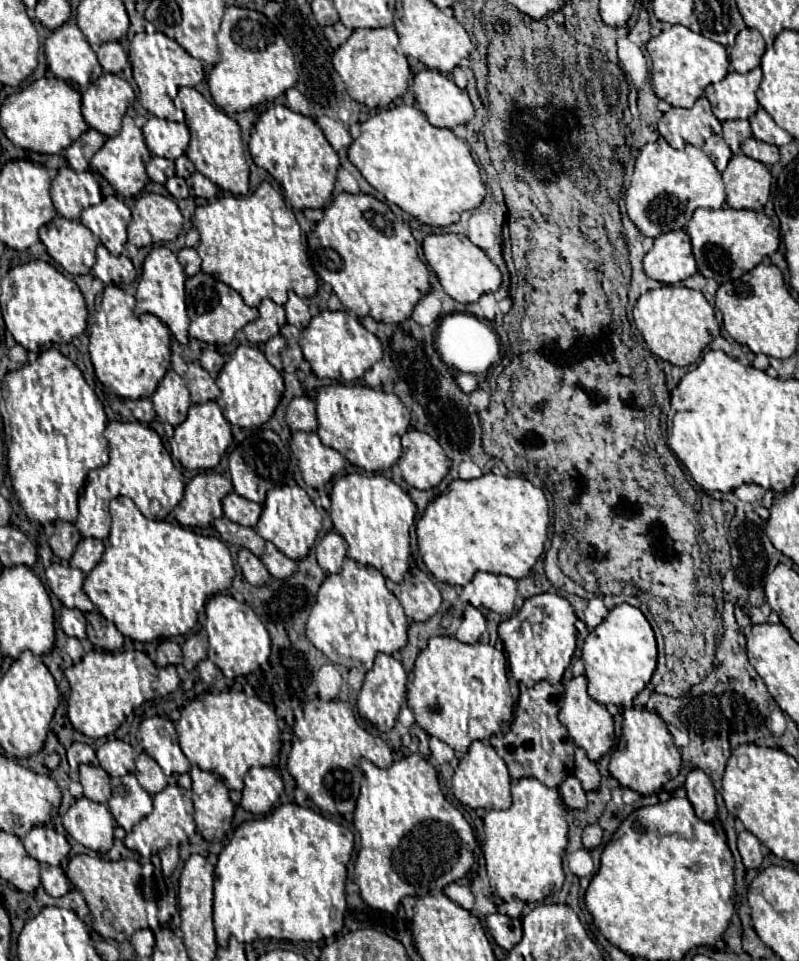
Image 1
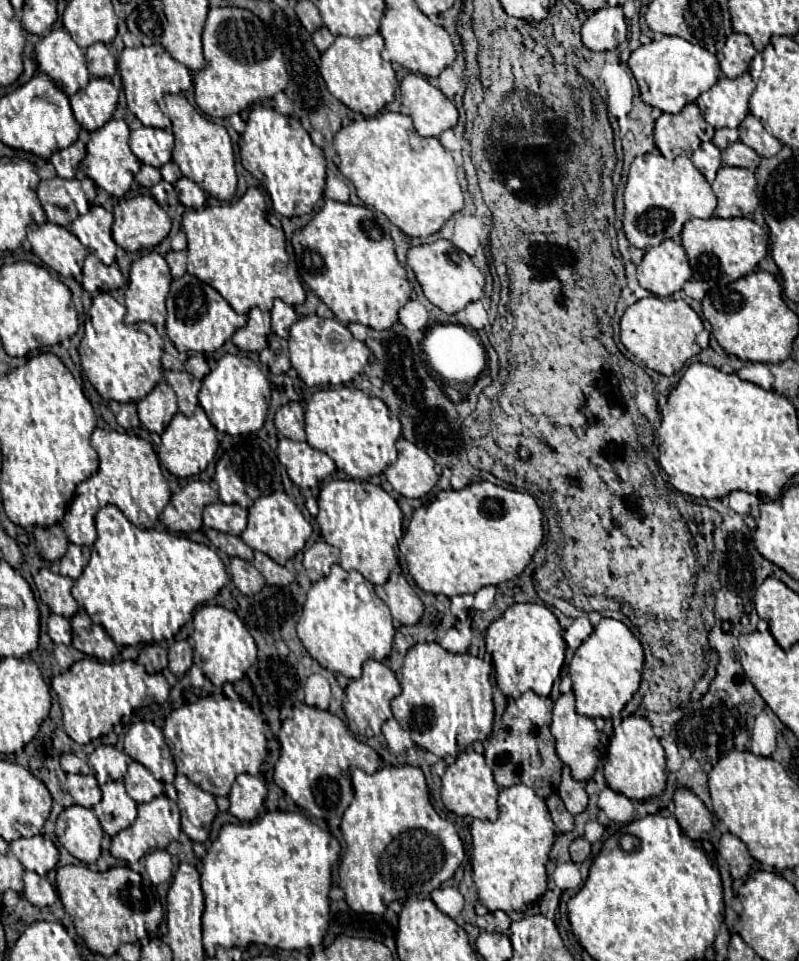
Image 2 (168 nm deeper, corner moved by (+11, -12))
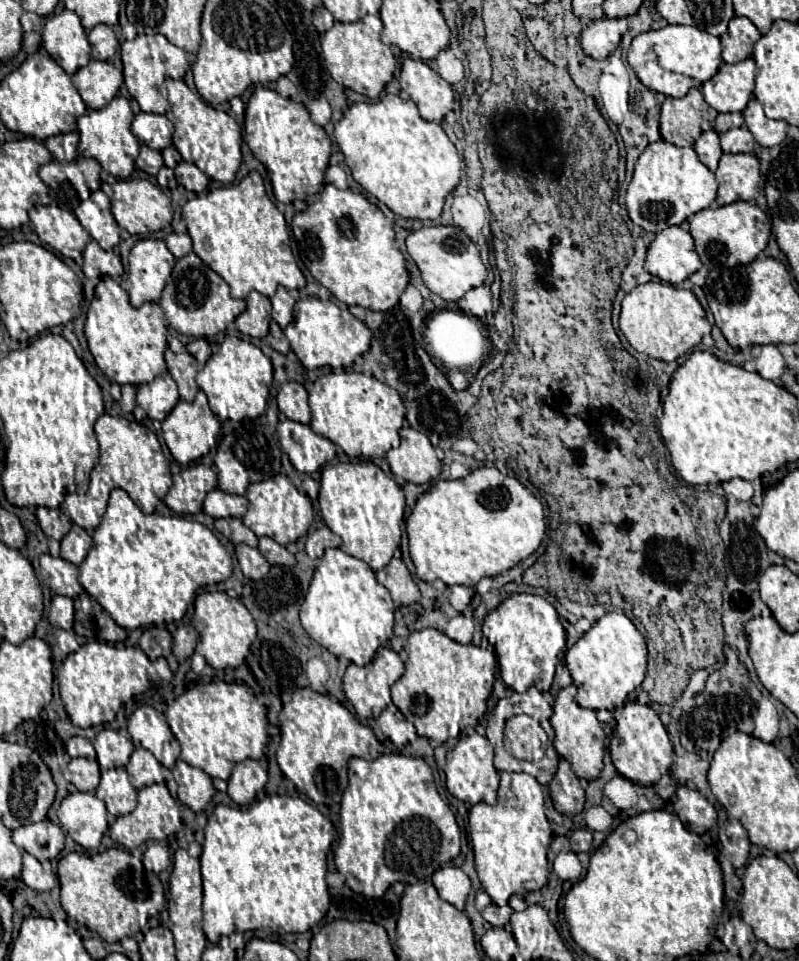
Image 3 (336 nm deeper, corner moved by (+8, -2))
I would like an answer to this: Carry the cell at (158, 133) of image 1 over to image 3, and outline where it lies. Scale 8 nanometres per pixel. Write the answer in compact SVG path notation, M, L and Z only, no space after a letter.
M139 112L131 124L131 132L135 138L153 148L153 150L163 150L171 146L171 136L173 136L173 122L163 116L163 114L147 114Z

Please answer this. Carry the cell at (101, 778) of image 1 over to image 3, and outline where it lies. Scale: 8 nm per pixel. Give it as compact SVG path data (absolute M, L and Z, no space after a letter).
M73 758L67 766L71 770L71 784L81 792L93 792L99 786L99 764L83 758Z

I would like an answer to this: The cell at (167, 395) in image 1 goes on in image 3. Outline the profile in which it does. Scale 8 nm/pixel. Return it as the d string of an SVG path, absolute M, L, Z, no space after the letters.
M169 372L157 376L149 384L137 386L137 404L153 420L161 422L177 402L179 402L177 384L175 384L175 380L171 378Z

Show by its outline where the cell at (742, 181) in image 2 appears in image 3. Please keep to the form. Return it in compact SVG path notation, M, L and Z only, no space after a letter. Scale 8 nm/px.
M723 154L715 178L719 182L719 192L717 192L719 206L737 200L753 200L759 196L759 160L753 154Z

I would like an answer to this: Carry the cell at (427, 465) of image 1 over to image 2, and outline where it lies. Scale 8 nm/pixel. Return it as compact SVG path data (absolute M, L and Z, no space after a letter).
M404 438L396 442L396 448L398 460L390 464L384 472L388 482L404 498L422 498L438 482L434 460L424 450Z

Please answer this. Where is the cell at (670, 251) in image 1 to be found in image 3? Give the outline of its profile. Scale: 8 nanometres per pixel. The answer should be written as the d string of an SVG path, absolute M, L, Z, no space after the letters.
M669 226L657 232L645 258L645 270L669 284L681 284L701 266L693 236L683 226Z

